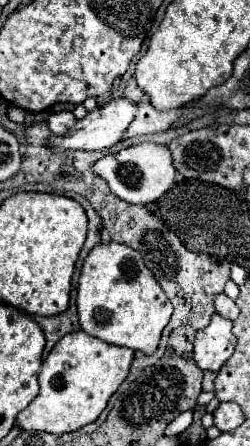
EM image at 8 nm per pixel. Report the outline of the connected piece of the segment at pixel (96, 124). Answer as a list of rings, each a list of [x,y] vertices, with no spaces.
[[[127,97],[111,99],[107,105],[89,111],[73,129],[65,135],[51,135],[47,145],[63,149],[107,149],[121,141],[139,103],[133,103]]]

